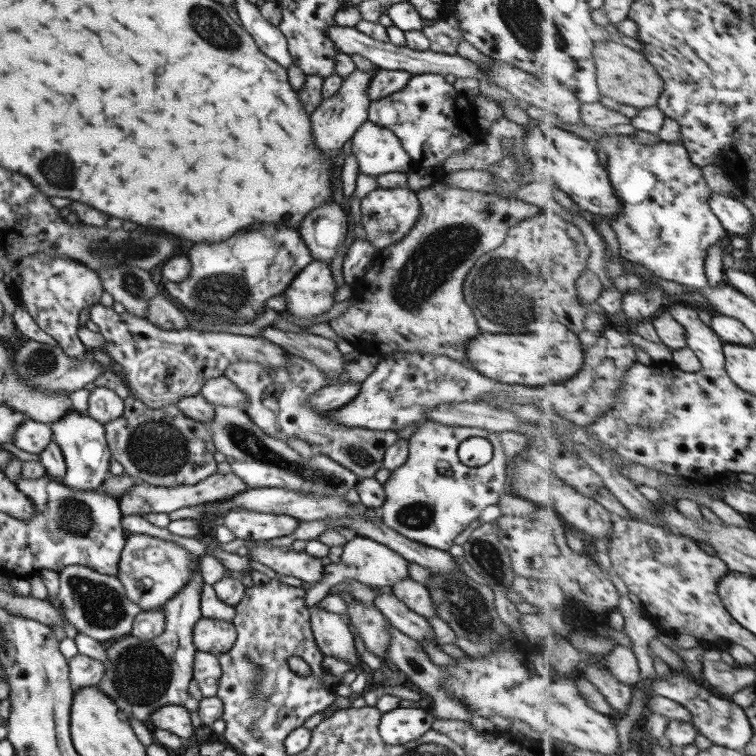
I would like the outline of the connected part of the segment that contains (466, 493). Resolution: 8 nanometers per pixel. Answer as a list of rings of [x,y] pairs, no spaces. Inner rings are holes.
[[[427,418],[410,437],[408,458],[405,463],[391,471],[390,477],[383,484],[386,498],[378,510],[378,515],[389,528],[401,536],[440,551],[448,551],[455,544],[456,536],[466,530],[472,520],[479,518],[487,506],[497,504],[501,495],[508,491],[507,469],[506,454],[502,449],[499,433],[468,425],[445,425]],[[474,437],[489,440],[493,446],[493,455],[486,464],[469,467],[460,462],[457,450],[461,442]]]

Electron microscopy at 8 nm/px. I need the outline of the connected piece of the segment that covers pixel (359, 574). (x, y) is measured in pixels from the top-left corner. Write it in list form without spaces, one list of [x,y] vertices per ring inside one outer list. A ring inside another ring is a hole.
[[[358,535],[344,544],[344,552],[342,552],[340,562],[332,568],[326,569],[319,582],[309,585],[310,588],[305,597],[305,604],[307,608],[319,604],[322,598],[329,595],[329,589],[337,584],[344,583],[345,579],[356,580],[368,587],[391,588],[396,582],[409,578],[411,574],[408,567],[409,563],[402,556],[388,549],[384,544],[379,544]]]

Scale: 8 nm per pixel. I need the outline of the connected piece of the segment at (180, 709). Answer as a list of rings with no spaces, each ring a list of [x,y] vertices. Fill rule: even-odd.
[[[176,704],[162,706],[162,708],[154,710],[150,718],[152,729],[168,730],[180,738],[186,738],[186,740],[192,738],[194,734],[190,711],[184,706],[176,706]]]

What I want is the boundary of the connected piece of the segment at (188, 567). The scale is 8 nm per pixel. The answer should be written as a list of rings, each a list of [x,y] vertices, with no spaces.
[[[128,534],[121,553],[117,578],[121,581],[128,601],[142,611],[162,609],[168,600],[177,596],[193,578],[197,557],[176,542],[152,536]]]

